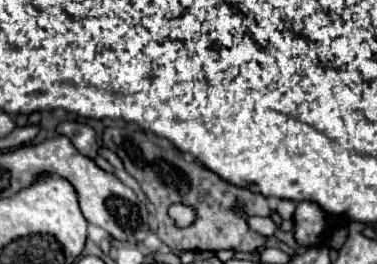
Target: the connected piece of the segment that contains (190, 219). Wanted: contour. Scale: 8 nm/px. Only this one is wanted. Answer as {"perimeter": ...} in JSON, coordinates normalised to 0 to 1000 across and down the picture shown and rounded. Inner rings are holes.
{"perimeter":[[[467,765],[446,788],[446,818],[462,833],[462,848],[472,864],[499,864],[520,841],[520,795],[504,773],[488,765]]]}

